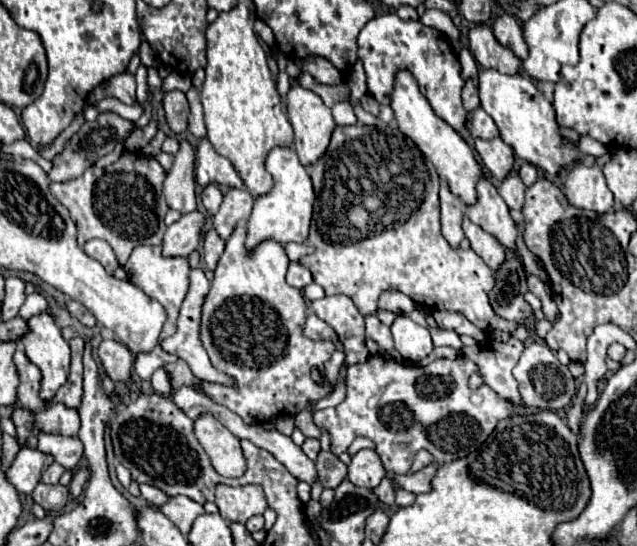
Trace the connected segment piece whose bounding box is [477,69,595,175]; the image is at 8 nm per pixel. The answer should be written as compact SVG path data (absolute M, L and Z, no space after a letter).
M481 69L477 73L477 95L481 99L481 107L493 117L503 141L513 147L517 157L529 161L531 165L551 175L559 173L565 165L575 161L581 161L586 166L595 164L595 158L579 155L577 147L569 145L559 135L553 105L543 97L543 93L535 87L535 83L529 77L519 73L505 75L497 69Z

